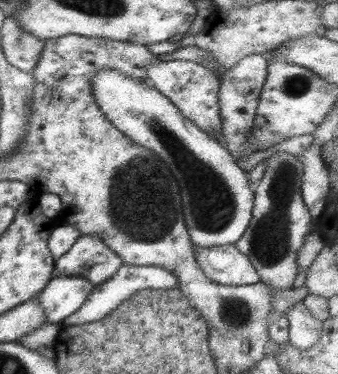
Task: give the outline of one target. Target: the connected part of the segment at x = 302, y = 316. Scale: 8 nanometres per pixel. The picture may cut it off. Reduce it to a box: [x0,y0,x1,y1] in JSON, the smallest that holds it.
[285,302,322,350]

